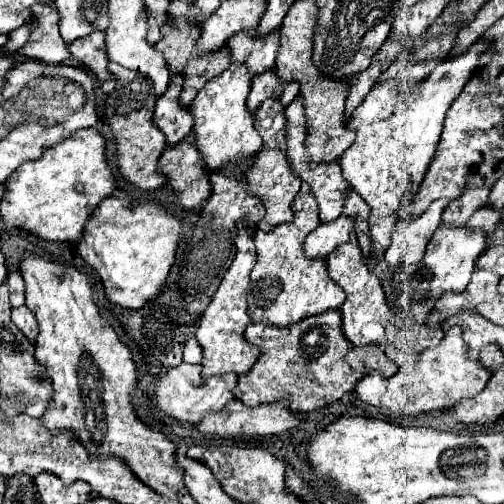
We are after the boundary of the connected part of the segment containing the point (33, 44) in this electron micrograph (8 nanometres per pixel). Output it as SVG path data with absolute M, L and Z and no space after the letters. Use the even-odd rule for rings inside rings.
M36 5L32 7L34 17L38 19L38 27L34 29L28 43L18 51L20 55L40 59L44 63L62 63L70 57L66 41L60 37L60 17L52 5Z

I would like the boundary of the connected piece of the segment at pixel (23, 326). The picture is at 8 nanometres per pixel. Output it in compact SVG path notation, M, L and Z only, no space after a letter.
M26 305L12 309L12 321L18 325L18 329L20 329L30 341L36 341L36 335L38 335L38 323L36 323L34 313L32 313Z

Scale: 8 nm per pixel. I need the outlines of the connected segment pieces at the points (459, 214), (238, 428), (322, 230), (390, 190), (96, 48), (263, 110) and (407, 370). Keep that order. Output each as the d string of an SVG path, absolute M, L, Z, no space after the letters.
M488 187L468 189L464 195L460 195L458 199L448 203L448 207L444 209L444 215L442 215L442 223L446 223L446 225L464 225L464 223L468 223L468 217L480 205L484 205L484 201L488 201L488 195L490 195Z
M282 399L282 401L274 401L274 403L266 403L266 405L258 405L258 407L248 407L242 401L230 401L220 413L216 415L208 415L204 417L204 421L198 423L198 429L202 433L216 433L220 437L240 437L240 435L276 435L276 433L284 433L292 427L302 425L306 419L306 415L300 415L296 411L290 409L290 401Z
M338 217L336 221L320 223L318 229L314 229L306 237L306 255L308 257L326 257L342 243L356 243L356 229L352 217Z
M480 37L468 51L442 59L436 69L410 93L400 93L392 81L376 83L366 99L354 109L348 127L356 131L354 143L342 153L340 169L352 189L370 205L370 231L376 253L386 249L396 229L396 209L408 189L418 189L428 165L436 153L444 117L452 101L476 71L480 57L492 47L492 41Z
M92 31L88 37L76 39L74 43L70 43L70 53L98 77L98 85L106 93L112 93L112 89L116 87L116 79L112 77L112 73L108 73L108 55L104 53L104 31Z
M272 97L272 101L264 101L264 105L260 105L260 109L254 115L256 117L256 129L264 139L264 147L258 151L254 165L248 171L248 185L250 185L250 191L264 201L264 207L266 207L266 215L258 225L258 229L262 229L262 231L270 231L280 223L292 221L290 203L296 197L296 193L300 191L300 183L302 183L292 173L292 165L288 165L286 135L284 135L284 113L286 113L286 109L280 109L280 101L276 101Z
M456 325L446 331L446 337L436 347L410 349L400 353L396 375L384 377L380 371L368 373L368 377L358 381L356 395L374 407L402 411L404 415L414 417L432 409L448 409L464 397L474 397L484 389L490 377L492 373L488 373L488 369L480 365L480 359L472 357L468 345L464 345L462 327Z

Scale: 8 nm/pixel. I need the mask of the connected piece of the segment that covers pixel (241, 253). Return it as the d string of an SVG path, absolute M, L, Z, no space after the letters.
M240 225L242 233L238 233L236 237L236 259L230 265L230 269L226 271L226 275L222 277L222 283L216 291L216 295L212 297L208 309L204 311L204 315L200 317L200 325L196 331L196 339L204 349L204 371L202 375L226 375L226 373L236 373L242 375L246 373L254 363L256 357L260 357L260 349L256 349L256 345L248 345L248 341L244 341L244 331L250 325L248 321L248 285L250 285L250 271L256 265L256 249L254 249L254 235L246 225Z

